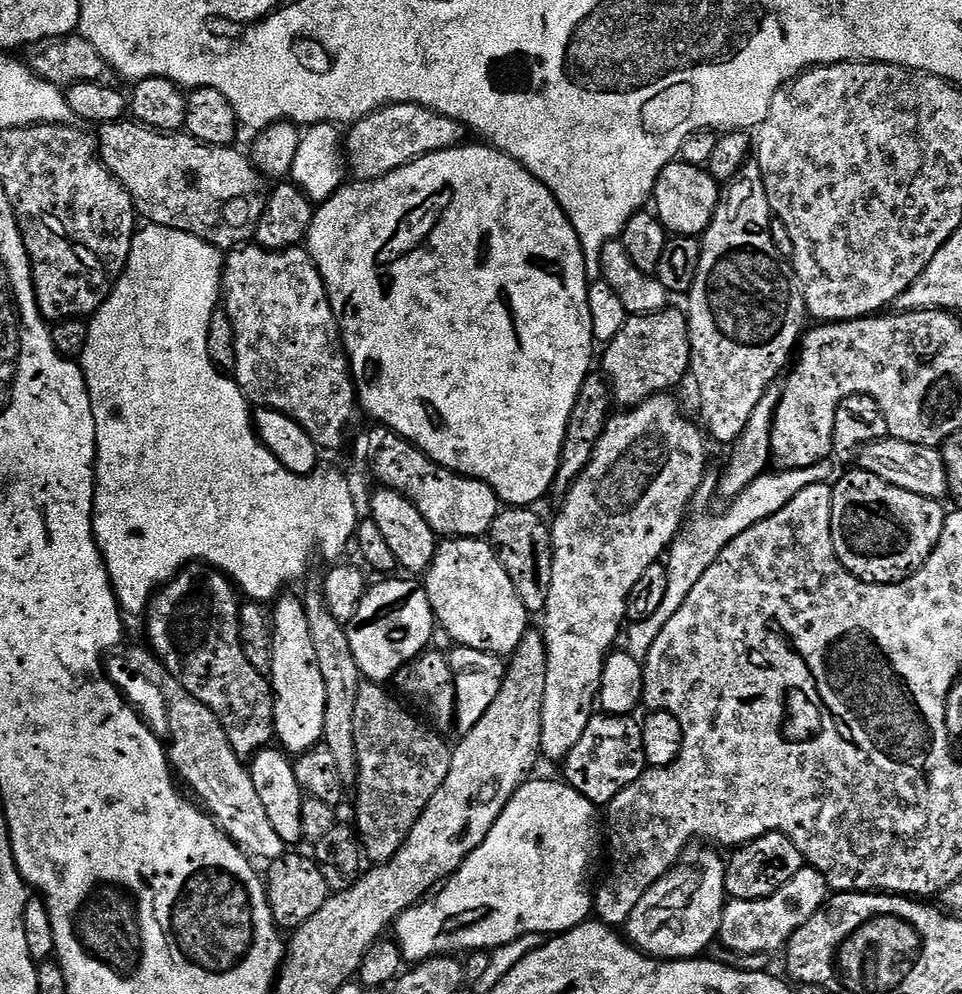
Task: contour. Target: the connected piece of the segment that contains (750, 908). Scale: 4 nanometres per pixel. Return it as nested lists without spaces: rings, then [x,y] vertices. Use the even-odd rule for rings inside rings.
[[[806,866],[798,874],[794,874],[794,878],[790,878],[790,882],[786,882],[786,886],[782,886],[782,890],[778,890],[774,894],[770,894],[761,900],[732,900],[725,905],[724,918],[720,927],[719,943],[724,943],[732,952],[741,952],[744,956],[760,956],[763,952],[776,952],[787,945],[788,940],[802,926],[806,926],[806,922],[810,922],[810,918],[816,911],[823,908],[828,897],[830,889],[824,875],[817,868]]]

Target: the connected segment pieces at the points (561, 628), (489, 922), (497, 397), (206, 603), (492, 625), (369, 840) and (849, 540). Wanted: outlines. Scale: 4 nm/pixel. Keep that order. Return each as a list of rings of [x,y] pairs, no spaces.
[[[675,395],[651,396],[650,399],[644,400],[636,407],[621,411],[621,413],[621,416],[616,414],[609,419],[608,424],[604,427],[602,438],[594,450],[592,461],[588,463],[586,470],[582,470],[582,474],[573,482],[567,495],[563,497],[564,505],[561,506],[556,521],[551,521],[550,524],[552,530],[552,581],[542,613],[542,619],[544,619],[542,635],[544,645],[548,647],[546,694],[542,698],[542,734],[540,735],[540,751],[545,761],[548,759],[562,762],[568,757],[570,750],[574,750],[574,746],[578,746],[578,738],[582,738],[582,730],[586,730],[586,726],[592,721],[594,709],[598,704],[604,662],[617,647],[616,639],[620,636],[620,627],[626,624],[628,597],[632,595],[634,586],[638,586],[638,578],[642,578],[642,574],[646,574],[646,570],[650,570],[650,566],[657,563],[672,547],[672,539],[680,533],[680,529],[686,523],[686,517],[689,515],[688,507],[691,506],[696,491],[699,490],[700,484],[705,483],[704,471],[709,463],[709,461],[707,462],[708,452],[704,449],[705,433],[695,419],[693,419],[694,421],[684,420],[685,413]]]
[[[529,779],[514,793],[506,806],[506,810],[502,810],[498,822],[494,822],[494,826],[490,830],[490,834],[482,842],[482,846],[478,846],[478,850],[474,850],[474,854],[470,854],[470,858],[466,858],[466,862],[462,862],[459,870],[448,877],[443,887],[431,898],[425,898],[419,904],[414,905],[413,908],[407,908],[396,920],[394,936],[400,945],[401,952],[404,953],[405,961],[419,962],[422,960],[431,960],[434,956],[488,952],[489,950],[504,948],[508,943],[512,943],[524,935],[569,932],[574,926],[578,926],[589,919],[590,913],[594,908],[594,896],[590,888],[588,892],[588,863],[592,860],[592,856],[588,851],[592,848],[592,835],[596,832],[597,809],[586,797],[578,794],[578,790],[574,790],[567,782],[561,782],[559,779],[557,779],[558,781],[536,779]]]
[[[465,142],[456,145],[455,148],[431,152],[422,158],[412,160],[406,166],[402,166],[377,180],[356,180],[355,182],[345,183],[333,196],[329,197],[328,200],[325,200],[313,211],[312,225],[306,237],[306,248],[307,251],[312,253],[312,260],[318,266],[318,270],[324,279],[324,285],[328,288],[330,306],[334,310],[336,321],[340,324],[340,336],[344,340],[344,350],[350,357],[350,367],[358,393],[359,407],[363,411],[365,408],[376,419],[375,423],[377,425],[392,429],[393,432],[404,437],[411,444],[416,445],[417,448],[421,448],[434,463],[441,464],[443,468],[448,468],[460,476],[469,476],[475,480],[486,482],[496,491],[496,495],[500,497],[505,505],[514,508],[527,508],[536,506],[536,503],[547,492],[549,494],[553,491],[553,484],[560,466],[560,455],[564,450],[564,439],[567,438],[568,434],[570,414],[574,410],[574,402],[582,390],[584,379],[593,371],[592,346],[594,347],[594,339],[591,324],[591,304],[588,301],[590,277],[584,265],[584,251],[580,245],[578,234],[568,220],[568,215],[565,214],[562,206],[556,201],[556,195],[539,178],[528,173],[524,166],[519,164],[514,158],[510,158],[505,152],[501,152],[499,148],[487,142],[479,143],[471,144],[471,142]]]
[[[193,562],[188,567],[183,568],[173,580],[169,580],[153,595],[147,609],[148,616],[148,640],[152,652],[155,653],[157,659],[168,668],[170,674],[174,676],[200,703],[204,703],[206,707],[214,712],[221,720],[222,726],[225,728],[226,734],[229,736],[230,746],[233,747],[237,755],[241,758],[251,758],[262,749],[269,747],[273,743],[276,735],[276,697],[272,694],[272,686],[269,677],[265,673],[260,672],[254,665],[252,659],[248,656],[248,652],[244,649],[242,639],[242,596],[235,584],[228,579],[222,572],[217,572],[215,568],[207,567],[199,562]]]
[[[448,538],[436,549],[434,562],[428,567],[424,589],[432,602],[432,612],[436,615],[437,625],[444,628],[456,639],[457,645],[493,654],[511,654],[515,652],[522,638],[530,630],[530,613],[520,601],[510,574],[502,566],[495,547],[484,538]]]
[[[380,682],[361,683],[354,713],[358,770],[354,785],[354,827],[360,834],[367,859],[372,862],[396,857],[430,798],[438,794],[438,786],[446,782],[452,761],[452,748],[440,737],[443,735],[384,688],[387,687]]]
[[[855,471],[846,473],[844,477],[841,475],[832,489],[832,533],[836,553],[842,566],[867,584],[899,584],[918,571],[936,549],[944,529],[945,505],[922,494],[910,494],[910,490],[890,486],[890,482],[882,482],[878,474]]]

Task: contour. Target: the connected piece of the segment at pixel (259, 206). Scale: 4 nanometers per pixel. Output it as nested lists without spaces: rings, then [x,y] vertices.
[[[132,118],[101,124],[98,132],[100,159],[131,194],[137,213],[147,223],[189,232],[221,250],[247,245],[255,237],[270,188],[236,146],[203,144],[183,131],[158,132]]]

